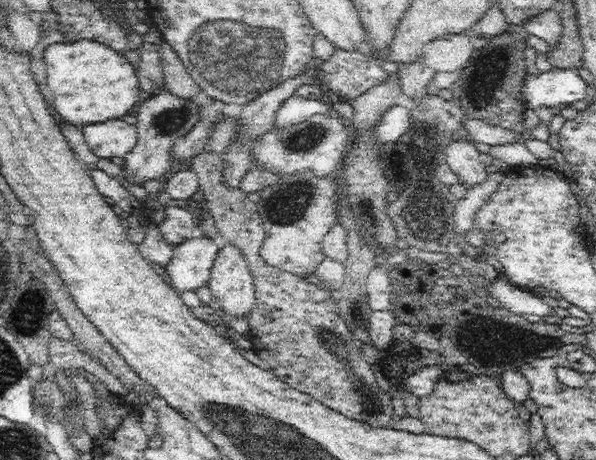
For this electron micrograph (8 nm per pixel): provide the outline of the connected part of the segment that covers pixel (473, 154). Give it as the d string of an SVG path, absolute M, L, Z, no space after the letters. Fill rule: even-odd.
M451 141L445 150L445 163L457 175L461 184L471 188L483 182L489 168L481 163L480 150L470 141Z

